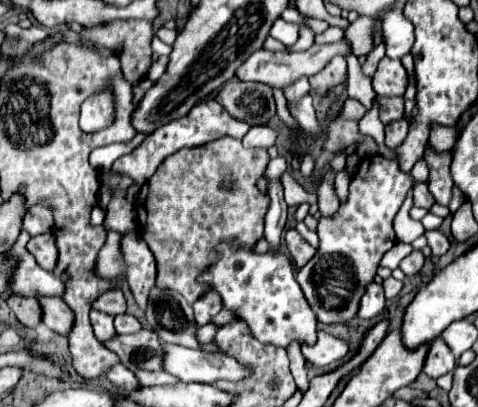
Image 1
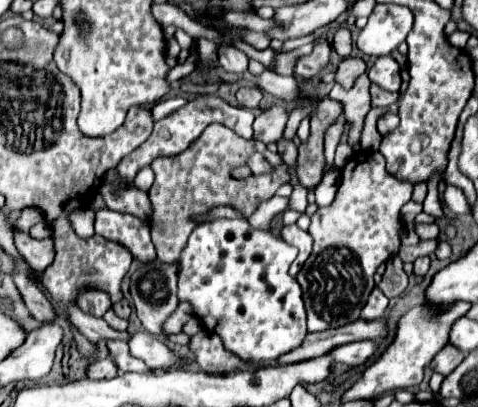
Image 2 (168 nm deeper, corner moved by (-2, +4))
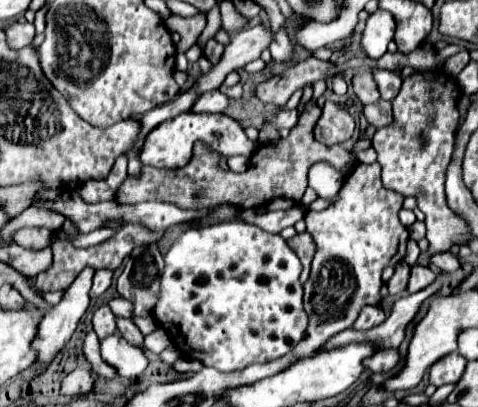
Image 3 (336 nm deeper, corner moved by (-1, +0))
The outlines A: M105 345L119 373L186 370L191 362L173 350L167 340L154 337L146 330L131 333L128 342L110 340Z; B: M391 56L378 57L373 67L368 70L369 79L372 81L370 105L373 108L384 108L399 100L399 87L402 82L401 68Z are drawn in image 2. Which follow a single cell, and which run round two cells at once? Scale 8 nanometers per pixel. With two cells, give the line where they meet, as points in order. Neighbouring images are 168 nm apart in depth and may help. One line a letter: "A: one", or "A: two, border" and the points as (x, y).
A: two, border (128, 342), (127, 345), (130, 352), (141, 359), (151, 370)
B: two, border (372, 83), (375, 82), (386, 90), (398, 92)

